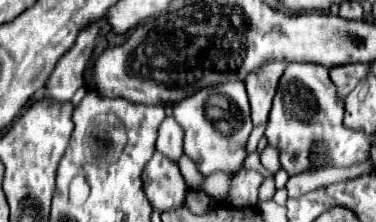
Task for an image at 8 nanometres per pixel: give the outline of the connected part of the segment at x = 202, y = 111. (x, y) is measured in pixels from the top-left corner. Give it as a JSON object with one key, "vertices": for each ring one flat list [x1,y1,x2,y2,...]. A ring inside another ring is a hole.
{"vertices":[[243,83,205,87,197,91,197,95,191,95,189,99,177,103,177,107,173,107,173,113,175,113,175,121,185,131,183,151,187,157,191,157,197,163,197,169,203,177,209,177,215,171,225,171,235,175,243,167,243,161,247,157,245,145,253,129,247,91]]}

